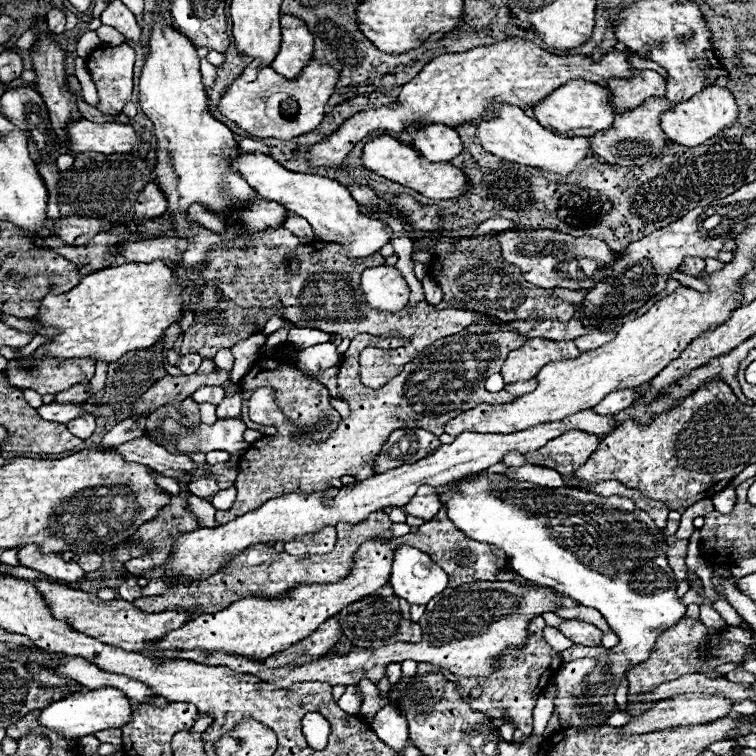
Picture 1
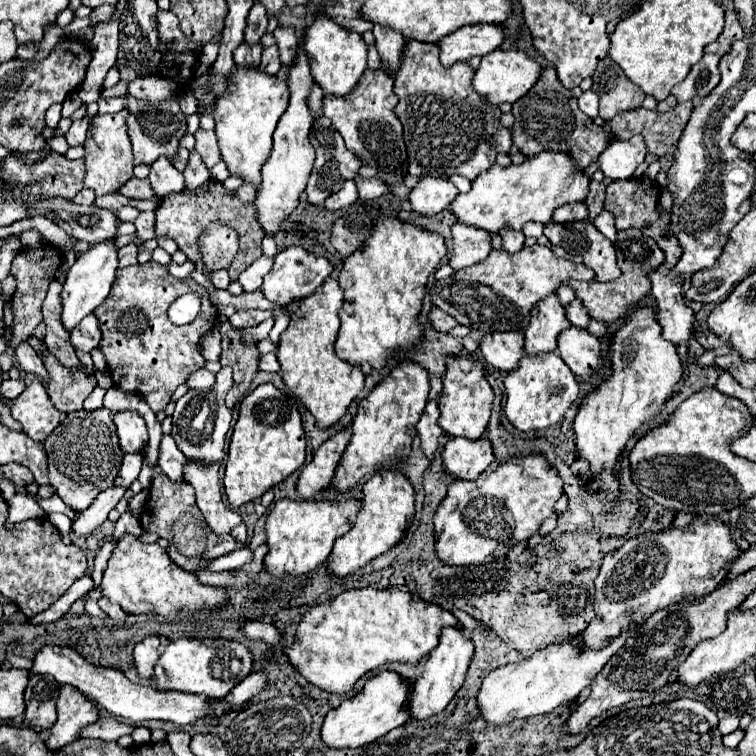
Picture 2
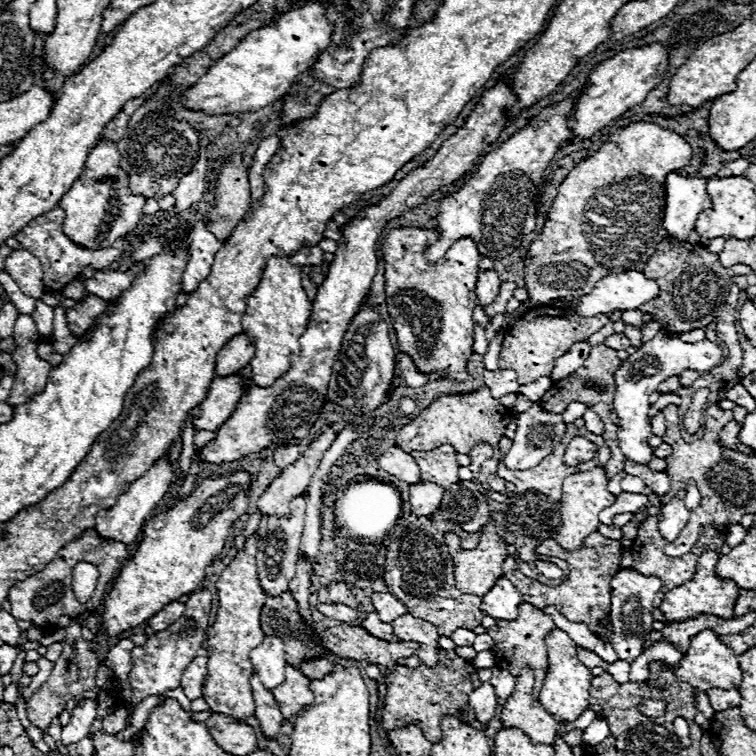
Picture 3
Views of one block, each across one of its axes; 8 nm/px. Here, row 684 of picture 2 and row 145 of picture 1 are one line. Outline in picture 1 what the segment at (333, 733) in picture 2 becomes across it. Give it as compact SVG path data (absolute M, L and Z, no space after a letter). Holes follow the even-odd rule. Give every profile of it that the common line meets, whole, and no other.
M388 134L376 136L370 142L366 142L366 146L362 150L362 166L370 172L376 172L376 174L380 174L392 182L408 186L408 188L420 192L422 196L434 198L434 200L458 198L460 194L464 194L468 190L466 178L460 170L456 170L456 166L452 166L448 162L440 162L440 164L428 162L412 146L398 142L394 136L388 136Z

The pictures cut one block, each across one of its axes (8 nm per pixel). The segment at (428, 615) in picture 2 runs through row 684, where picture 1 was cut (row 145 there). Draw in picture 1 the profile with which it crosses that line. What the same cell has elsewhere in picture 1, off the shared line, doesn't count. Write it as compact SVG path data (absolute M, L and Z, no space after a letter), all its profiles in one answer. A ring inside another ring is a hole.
M512 38L500 40L490 46L476 46L468 52L458 54L442 54L434 58L422 72L412 78L408 84L402 86L398 96L398 106L382 106L376 110L366 110L350 120L346 120L328 140L318 142L310 150L310 164L312 166L338 166L344 162L346 154L354 148L362 136L374 132L388 132L398 134L404 128L418 126L418 124L446 124L446 126L460 126L468 124L470 120L482 120L488 114L474 114L474 108L482 106L486 100L492 102L508 102L520 108L530 108L538 100L542 100L548 92L564 84L572 78L582 78L590 82L600 82L608 78L632 78L632 66L628 62L630 50L612 50L604 54L598 62L592 58L578 54L578 56L554 56L530 40Z

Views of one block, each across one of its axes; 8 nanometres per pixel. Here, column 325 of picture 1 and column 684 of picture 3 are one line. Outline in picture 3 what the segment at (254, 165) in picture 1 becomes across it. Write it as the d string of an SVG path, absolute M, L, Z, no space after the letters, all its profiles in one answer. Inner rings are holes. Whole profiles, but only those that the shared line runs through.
M670 172L666 182L666 214L664 228L676 240L686 240L694 230L694 222L704 208L712 208L706 192L706 178L688 178Z

